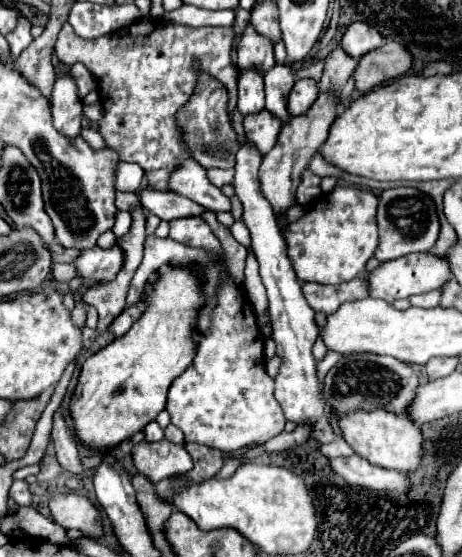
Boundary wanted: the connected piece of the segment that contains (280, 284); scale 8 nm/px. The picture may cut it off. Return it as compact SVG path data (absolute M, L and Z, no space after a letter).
M246 141L246 145L242 145L236 155L234 189L236 189L238 199L244 205L242 219L244 219L246 227L250 229L252 249L260 263L260 277L268 291L276 355L280 355L284 359L280 373L274 377L274 383L276 383L274 395L276 395L286 419L290 419L294 423L302 423L302 421L314 423L314 439L320 443L330 443L334 439L334 433L332 433L332 427L324 415L324 405L322 405L324 397L322 397L320 383L316 377L316 359L312 355L312 345L318 337L318 327L314 323L314 311L306 305L306 299L302 297L302 283L298 283L298 277L294 277L294 269L286 255L286 241L278 229L272 207L260 193L260 183L258 183L260 163L262 163L260 153L256 151L256 147L252 143Z

